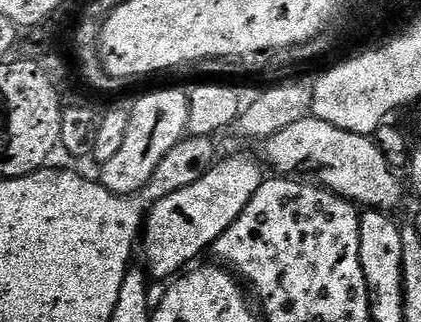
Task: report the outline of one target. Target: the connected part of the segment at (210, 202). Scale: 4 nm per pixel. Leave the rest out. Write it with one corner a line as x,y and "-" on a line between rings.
231,155
220,163
218,160
197,181
193,181
193,185
185,185
185,189
177,189
177,193
169,193
169,197
161,197
161,201
152,205
141,231
141,263
152,280
170,280
178,276
184,268
196,262
194,259
206,247
207,250
214,248
217,237
241,217
245,205
249,205
253,193
257,193
265,178
264,168
256,159

